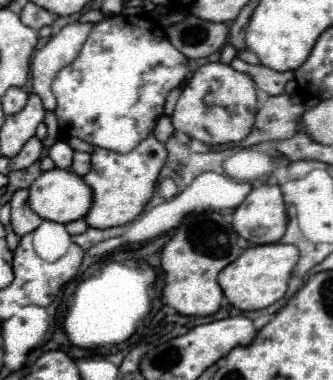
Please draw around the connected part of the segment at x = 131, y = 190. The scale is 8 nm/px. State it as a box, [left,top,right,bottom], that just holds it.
[84,135,166,229]

